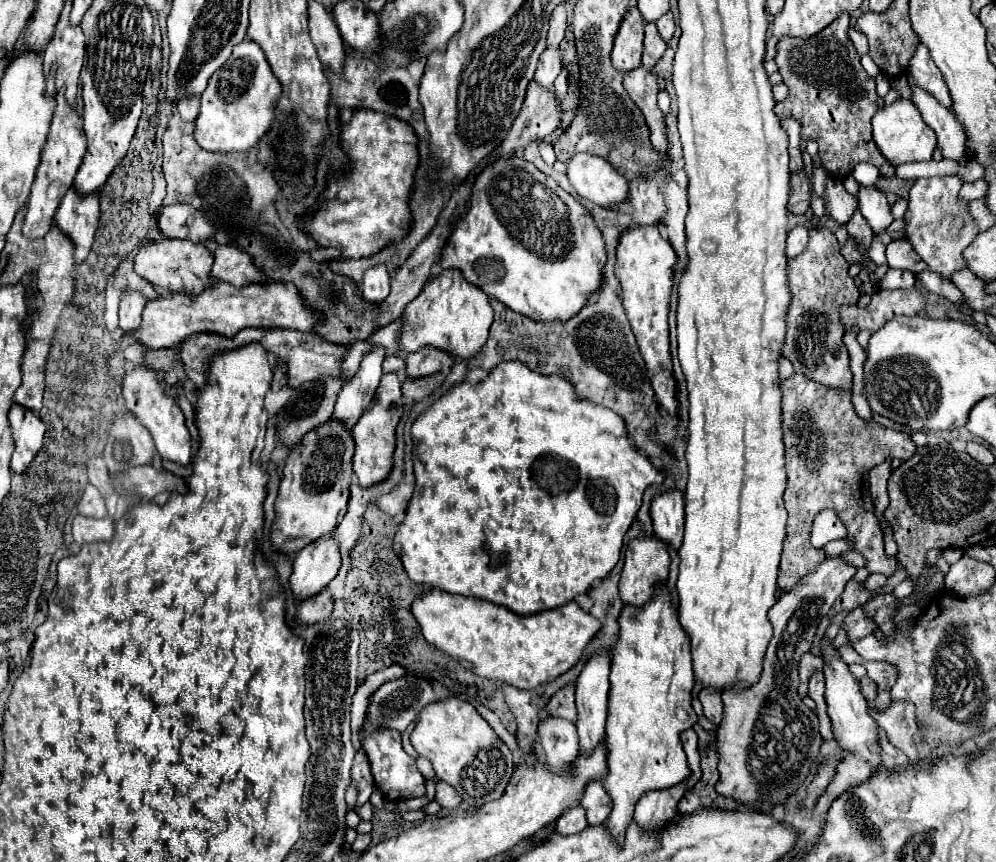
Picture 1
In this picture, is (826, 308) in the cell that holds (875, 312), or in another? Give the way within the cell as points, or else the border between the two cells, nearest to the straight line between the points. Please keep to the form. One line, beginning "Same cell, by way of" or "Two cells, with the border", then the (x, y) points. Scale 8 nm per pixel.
Two cells, with the border (845, 334), (844, 326), (841, 324), (840, 318), (837, 314), (837, 308), (840, 305), (858, 304)

